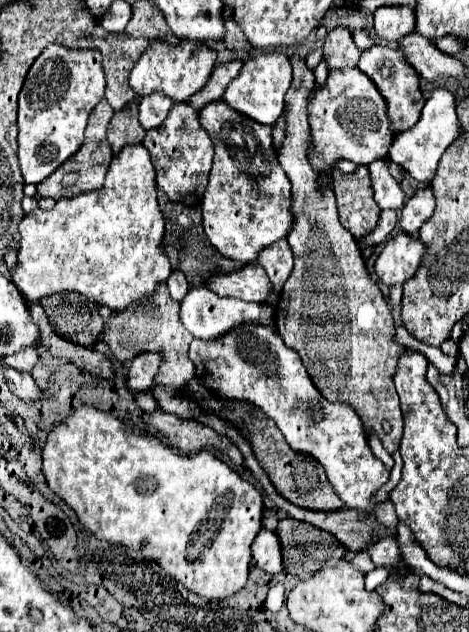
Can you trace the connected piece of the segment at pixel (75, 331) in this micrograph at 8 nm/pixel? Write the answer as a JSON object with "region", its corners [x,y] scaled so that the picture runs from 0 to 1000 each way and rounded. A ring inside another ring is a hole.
{"region":[[[128,462],[85,475],[115,525],[166,547],[200,551],[222,519],[222,503],[209,497],[209,481],[175,465]]]}

